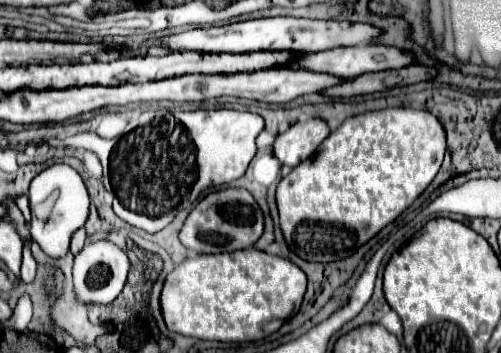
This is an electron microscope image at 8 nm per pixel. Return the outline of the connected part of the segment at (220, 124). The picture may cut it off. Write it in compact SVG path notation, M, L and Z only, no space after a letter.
M159 108L159 110L145 110L139 118L131 120L131 122L129 122L129 132L123 134L121 138L105 140L105 138L101 138L101 136L97 136L97 134L93 134L93 132L87 132L87 134L83 134L83 136L85 136L85 148L91 150L91 152L95 152L95 154L99 156L105 174L109 174L111 190L113 190L113 194L115 194L115 198L113 198L113 210L115 210L115 214L117 214L123 222L127 222L127 224L131 224L131 226L135 226L135 228L141 228L141 230L145 230L145 232L159 232L159 230L163 230L163 228L173 220L173 216L177 214L177 208L179 208L181 202L183 202L183 208L189 208L189 206L195 204L197 196L199 196L203 190L211 188L211 186L229 184L229 182L241 178L241 176L245 174L245 170L247 170L251 158L255 156L255 138L257 138L257 134L259 134L261 130L263 130L263 118L261 118L259 114L253 114L253 112L237 112L237 110L225 110L225 108L219 108L219 110L193 110L193 112L169 112L169 110Z

